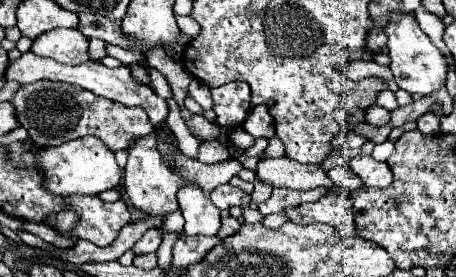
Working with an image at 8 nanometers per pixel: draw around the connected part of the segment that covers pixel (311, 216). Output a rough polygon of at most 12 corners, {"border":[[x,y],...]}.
{"border":[[328,193],[284,213],[300,225],[326,223],[356,235],[346,193]]}

